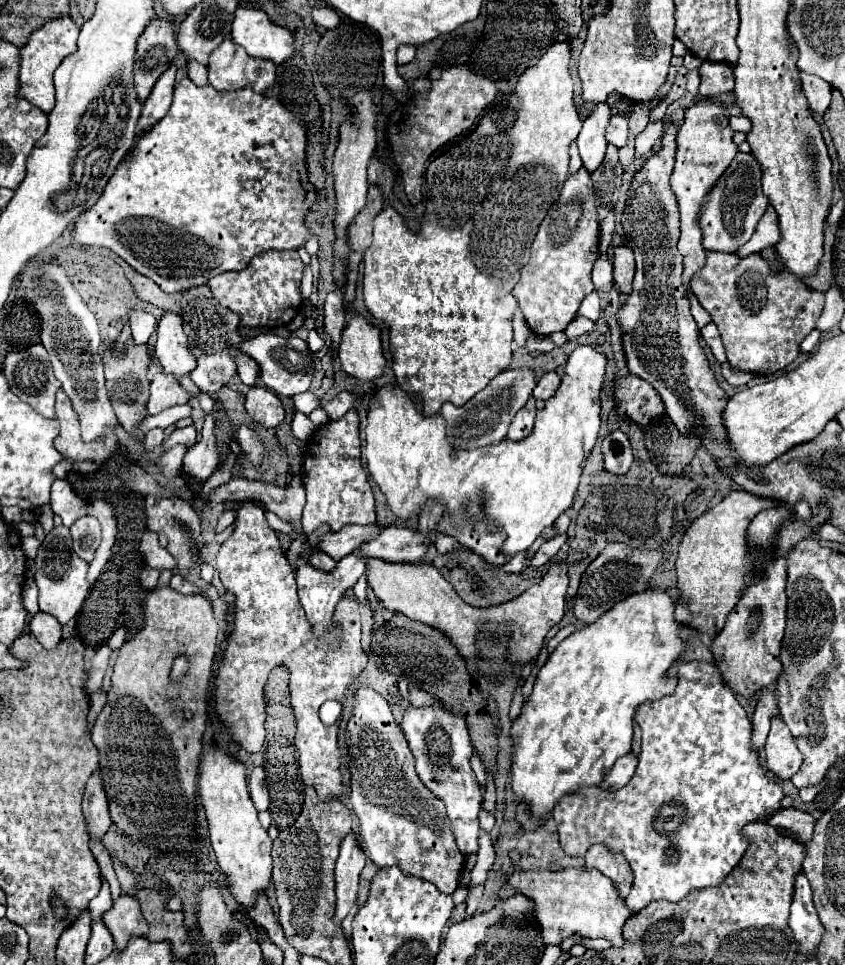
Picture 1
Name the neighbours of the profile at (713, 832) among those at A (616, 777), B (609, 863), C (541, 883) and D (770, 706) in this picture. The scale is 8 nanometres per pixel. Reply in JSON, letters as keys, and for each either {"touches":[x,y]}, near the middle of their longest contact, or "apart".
{"A":{"touches":[623,785]},"B":{"touches":[616,853]},"C":{"touches":[628,906]},"D":{"touches":[749,739]}}

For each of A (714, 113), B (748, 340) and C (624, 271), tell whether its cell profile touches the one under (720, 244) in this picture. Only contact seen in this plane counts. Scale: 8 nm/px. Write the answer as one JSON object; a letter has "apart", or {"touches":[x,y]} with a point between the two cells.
{"A":{"touches":[706,198]},"B":{"touches":[722,252]},"C":"apart"}

